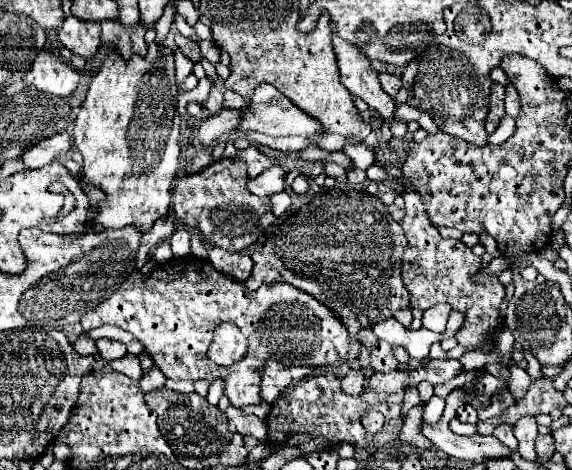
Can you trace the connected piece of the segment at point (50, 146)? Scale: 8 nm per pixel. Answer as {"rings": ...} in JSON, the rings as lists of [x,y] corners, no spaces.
{"rings":[[[61,132],[61,134],[55,134],[53,138],[45,138],[41,142],[37,142],[37,146],[31,146],[23,156],[23,164],[25,168],[43,168],[47,166],[49,162],[65,156],[69,150],[73,148],[73,140],[67,132]]]}

